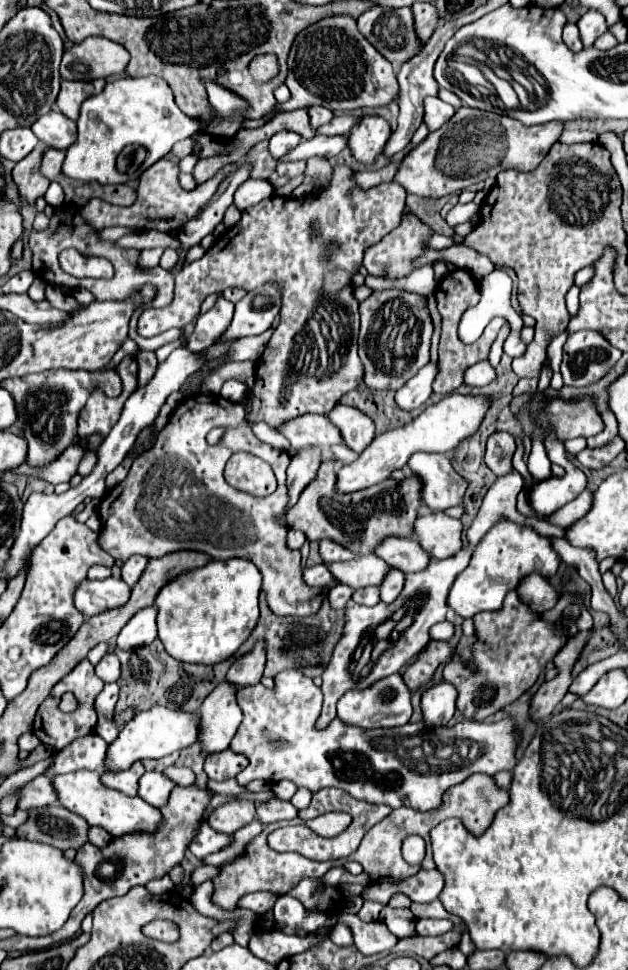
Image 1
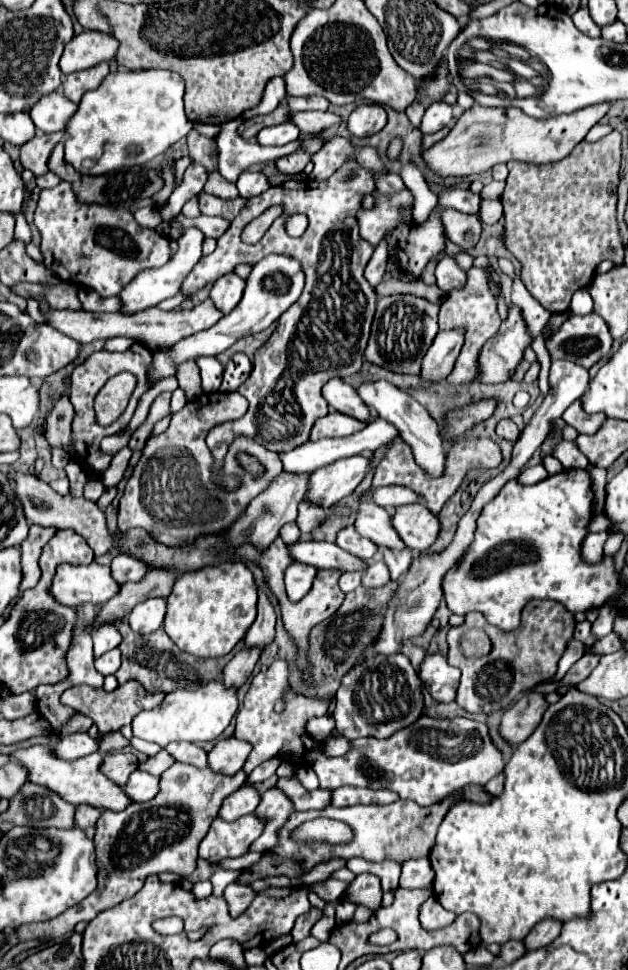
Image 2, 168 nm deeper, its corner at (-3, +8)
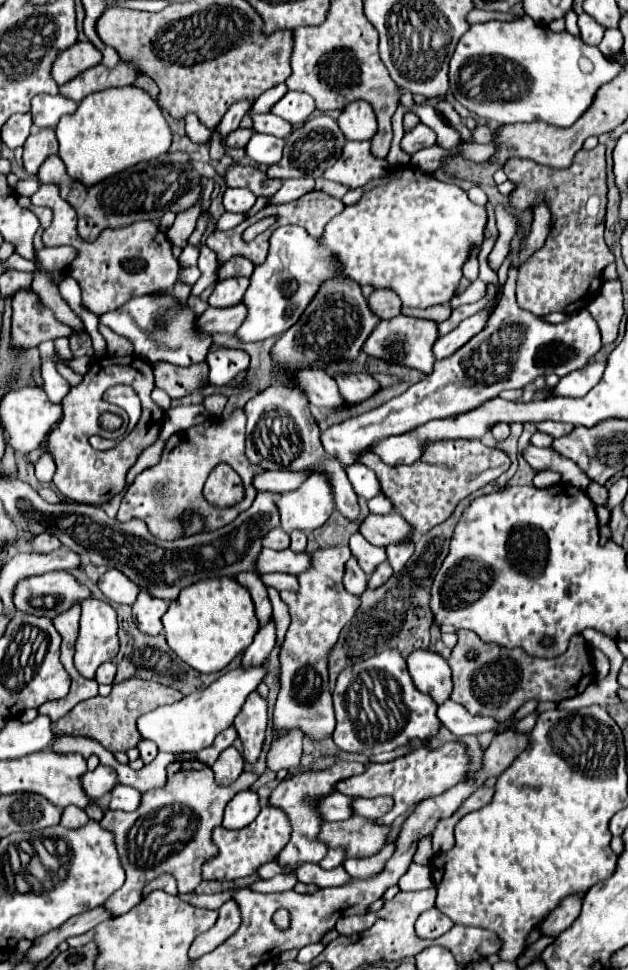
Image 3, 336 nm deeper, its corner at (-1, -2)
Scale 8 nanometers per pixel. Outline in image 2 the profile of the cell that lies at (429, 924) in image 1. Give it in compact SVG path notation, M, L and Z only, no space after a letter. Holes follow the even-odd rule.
M429 898L423 902L423 906L419 908L419 922L425 930L439 930L439 928L445 928L449 926L451 922L455 920L455 914L453 912L447 912L439 902L437 898Z

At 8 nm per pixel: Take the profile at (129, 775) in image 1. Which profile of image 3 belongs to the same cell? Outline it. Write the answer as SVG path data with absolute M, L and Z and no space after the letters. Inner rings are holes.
M99 764L93 772L87 772L83 776L83 788L87 788L87 796L97 800L109 794L115 784L117 784L117 772L103 764Z

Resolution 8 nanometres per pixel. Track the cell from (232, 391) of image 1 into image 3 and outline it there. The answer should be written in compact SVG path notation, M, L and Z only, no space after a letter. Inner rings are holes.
M215 350L207 356L209 364L209 382L217 386L229 384L239 372L249 368L249 354L245 350Z

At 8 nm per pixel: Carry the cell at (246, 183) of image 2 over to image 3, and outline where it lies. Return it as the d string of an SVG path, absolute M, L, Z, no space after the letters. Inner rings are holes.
M227 188L223 206L227 212L247 212L255 204L257 196L249 188Z

